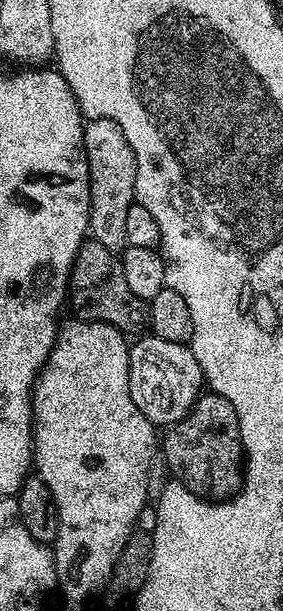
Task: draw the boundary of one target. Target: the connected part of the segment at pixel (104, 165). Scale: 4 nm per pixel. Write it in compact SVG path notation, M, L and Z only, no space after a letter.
M90 118L81 135L81 146L87 153L89 166L89 230L92 242L103 245L114 253L126 246L125 222L127 209L135 202L135 177L137 158L123 137L123 129L114 119Z

